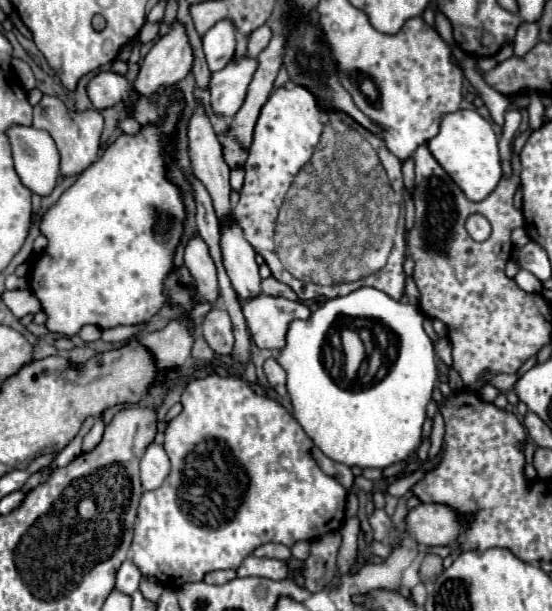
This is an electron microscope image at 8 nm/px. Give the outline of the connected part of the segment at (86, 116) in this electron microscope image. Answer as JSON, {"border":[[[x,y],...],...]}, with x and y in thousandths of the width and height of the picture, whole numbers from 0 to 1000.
{"border":[[[78,155],[78,162],[60,175],[60,205],[67,211],[85,211],[100,227],[103,244],[111,250],[111,286],[150,283],[165,267],[176,264],[179,224],[187,214],[187,191],[176,178],[158,178],[150,185],[129,182],[111,162]]]}

